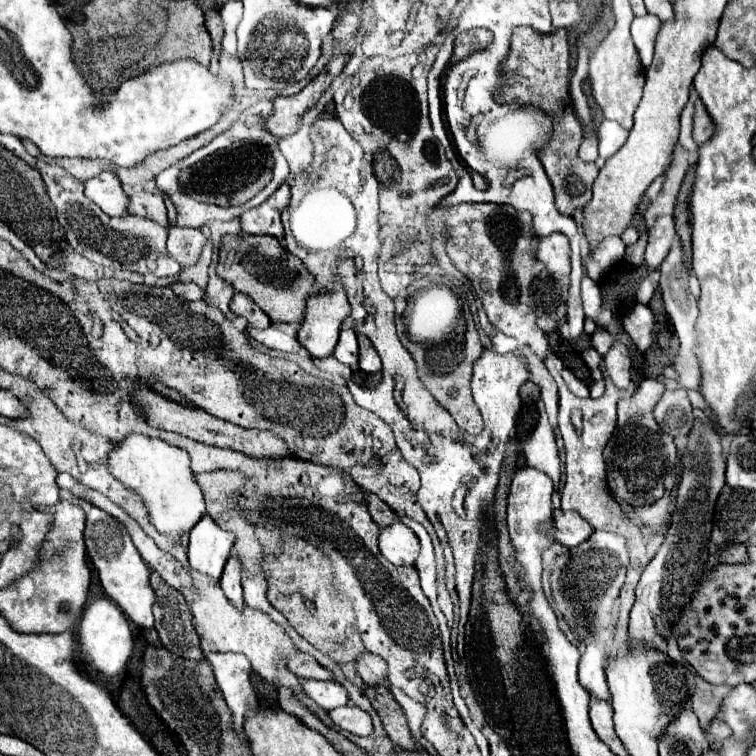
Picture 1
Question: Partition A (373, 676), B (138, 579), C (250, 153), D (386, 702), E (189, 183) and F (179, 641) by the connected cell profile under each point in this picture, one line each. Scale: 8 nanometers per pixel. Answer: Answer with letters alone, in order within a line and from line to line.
A
B
C E
D
F

